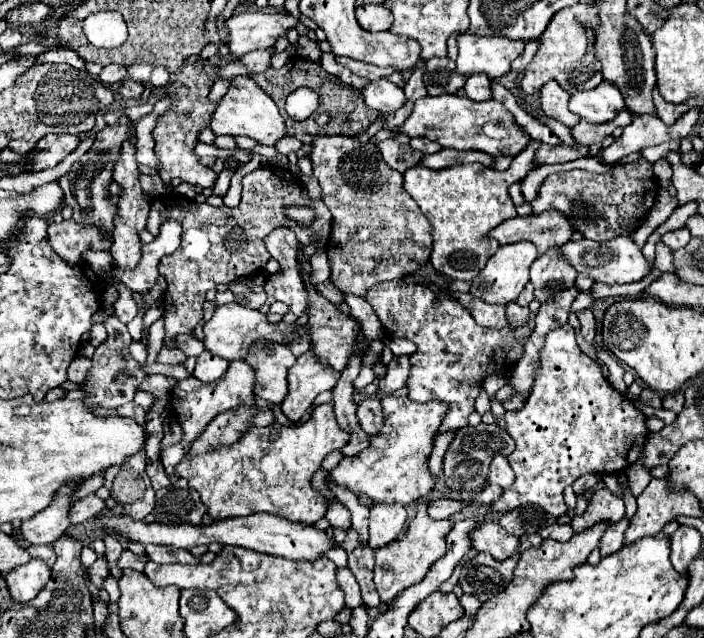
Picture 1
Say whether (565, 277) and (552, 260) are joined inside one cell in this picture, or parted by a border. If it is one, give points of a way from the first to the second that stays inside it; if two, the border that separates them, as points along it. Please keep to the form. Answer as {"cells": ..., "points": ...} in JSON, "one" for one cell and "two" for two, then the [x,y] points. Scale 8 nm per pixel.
{"cells":"one","points":[[566,276]]}

